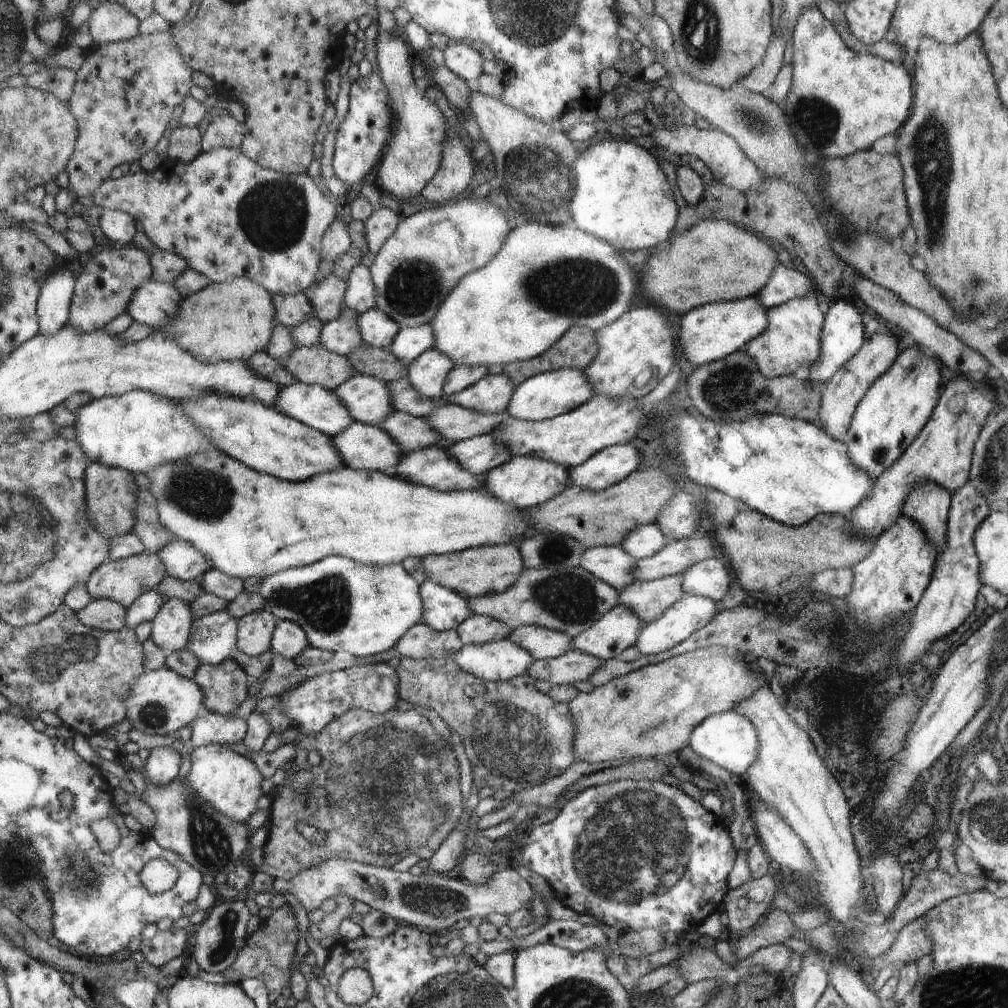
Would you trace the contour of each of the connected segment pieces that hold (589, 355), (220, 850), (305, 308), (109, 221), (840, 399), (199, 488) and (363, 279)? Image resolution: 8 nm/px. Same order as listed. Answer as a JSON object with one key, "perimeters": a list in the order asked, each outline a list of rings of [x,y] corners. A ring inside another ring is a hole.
{"perimeters":[[[[578,326],[568,332],[543,355],[523,362],[506,365],[503,374],[516,386],[523,384],[532,376],[561,369],[582,371],[592,364],[598,354],[599,346],[595,332]]],[[[189,776],[185,780],[176,780],[168,787],[147,784],[144,800],[152,806],[157,815],[157,824],[152,830],[156,841],[164,848],[177,853],[185,862],[193,868],[199,869],[206,878],[206,882],[214,888],[227,884],[231,875],[239,868],[244,850],[248,848],[248,830],[241,823],[230,820],[228,816],[213,808],[207,801],[204,801],[197,791],[191,786]]],[[[304,293],[296,295],[271,294],[276,322],[291,329],[312,316],[312,308]]],[[[104,210],[101,227],[108,238],[121,245],[133,245],[134,238],[138,234],[136,220],[122,210]]],[[[892,332],[888,334],[872,334],[865,339],[860,350],[860,356],[856,360],[848,360],[844,368],[836,376],[832,376],[832,384],[825,384],[821,394],[817,418],[819,428],[828,436],[832,436],[836,441],[842,441],[847,437],[853,416],[858,405],[863,401],[870,389],[895,365],[895,361],[901,352],[898,348],[898,339]]],[[[220,449],[198,452],[182,463],[168,463],[167,466],[159,467],[155,470],[145,474],[151,481],[150,490],[156,498],[160,510],[161,524],[170,529],[179,541],[184,540],[189,544],[195,545],[210,561],[213,561],[214,568],[222,570],[229,576],[242,579],[253,577],[262,580],[268,576],[276,575],[279,571],[288,571],[295,567],[312,565],[332,556],[347,557],[349,560],[356,560],[356,563],[360,565],[384,567],[401,564],[408,558],[417,557],[422,559],[427,555],[448,555],[449,553],[461,552],[465,549],[484,545],[514,544],[514,542],[529,536],[530,532],[532,532],[531,528],[534,526],[531,517],[528,517],[527,513],[524,513],[522,509],[504,505],[502,501],[495,500],[495,497],[488,495],[484,488],[476,491],[442,493],[439,490],[416,485],[399,477],[396,478],[390,472],[356,471],[344,466],[336,471],[322,472],[304,481],[286,481],[257,472],[255,469],[250,469],[242,461],[238,461],[235,457],[224,453]]],[[[359,263],[348,274],[344,306],[360,314],[375,308],[376,288],[369,268]]]]}

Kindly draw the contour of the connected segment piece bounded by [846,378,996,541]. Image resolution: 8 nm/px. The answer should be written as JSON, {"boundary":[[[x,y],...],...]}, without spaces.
{"boundary":[[[964,378],[950,382],[944,390],[944,400],[940,400],[940,408],[935,408],[927,427],[907,449],[906,454],[874,480],[871,494],[860,502],[850,520],[846,520],[847,530],[862,540],[878,539],[903,515],[903,505],[911,489],[920,480],[927,479],[942,485],[950,494],[964,487],[969,482],[975,444],[996,405],[994,393],[995,389],[988,392],[986,388],[980,388],[978,384],[974,386],[974,382]]]}

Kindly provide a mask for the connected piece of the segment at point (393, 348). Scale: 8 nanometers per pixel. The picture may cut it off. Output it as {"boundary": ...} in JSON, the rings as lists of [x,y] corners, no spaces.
{"boundary":[[[431,324],[420,327],[403,327],[395,336],[391,346],[386,348],[391,356],[404,367],[408,367],[414,360],[436,344],[434,329]]]}

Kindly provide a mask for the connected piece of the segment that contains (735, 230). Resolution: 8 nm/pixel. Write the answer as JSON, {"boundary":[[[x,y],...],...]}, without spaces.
{"boundary":[[[721,219],[702,220],[676,235],[664,254],[664,258],[652,256],[648,260],[646,294],[674,314],[684,314],[706,302],[754,297],[778,264],[776,252],[762,238],[757,240],[754,233]]]}

